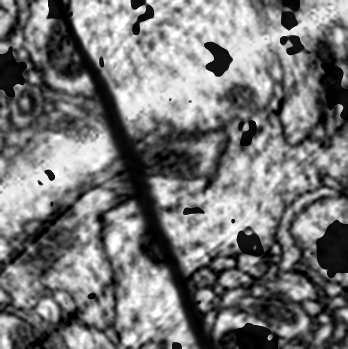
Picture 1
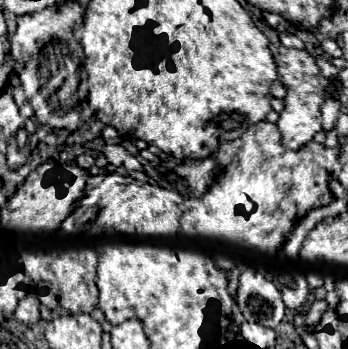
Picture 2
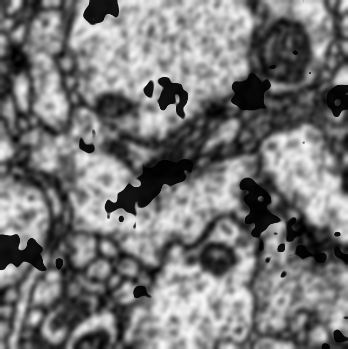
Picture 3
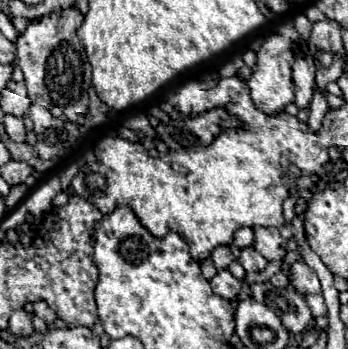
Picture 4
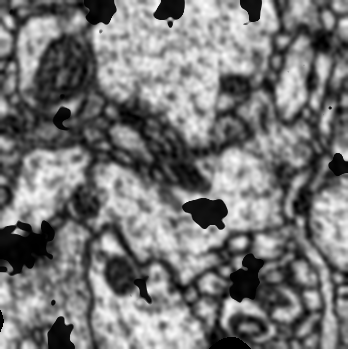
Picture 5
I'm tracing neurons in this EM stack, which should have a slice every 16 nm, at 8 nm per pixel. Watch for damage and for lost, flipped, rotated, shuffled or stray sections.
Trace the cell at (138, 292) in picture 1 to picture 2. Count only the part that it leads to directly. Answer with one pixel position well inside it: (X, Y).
(149, 266)

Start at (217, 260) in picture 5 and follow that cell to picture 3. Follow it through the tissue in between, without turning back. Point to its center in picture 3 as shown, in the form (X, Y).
(128, 268)

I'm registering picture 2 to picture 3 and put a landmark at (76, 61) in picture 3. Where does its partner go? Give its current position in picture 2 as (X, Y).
(268, 88)

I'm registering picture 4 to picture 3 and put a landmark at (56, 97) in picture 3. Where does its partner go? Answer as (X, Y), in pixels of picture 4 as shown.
(266, 78)

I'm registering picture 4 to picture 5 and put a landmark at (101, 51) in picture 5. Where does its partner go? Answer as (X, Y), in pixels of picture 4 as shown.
(94, 50)

